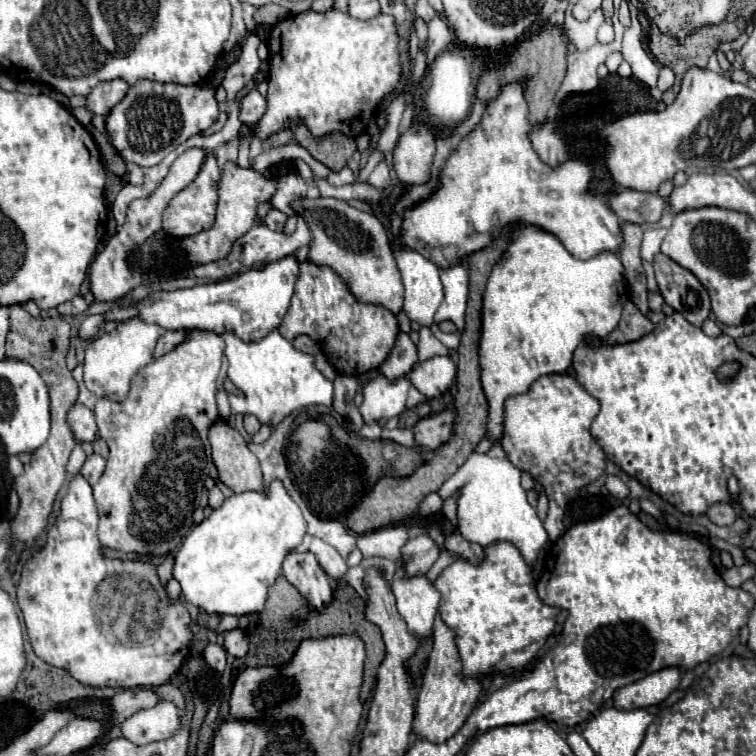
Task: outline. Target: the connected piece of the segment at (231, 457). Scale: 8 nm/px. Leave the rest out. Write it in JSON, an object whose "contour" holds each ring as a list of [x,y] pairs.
{"contour":[[[218,417],[210,427],[208,441],[212,445],[212,461],[218,467],[218,477],[226,487],[234,493],[248,489],[264,491],[258,459],[232,425]]]}

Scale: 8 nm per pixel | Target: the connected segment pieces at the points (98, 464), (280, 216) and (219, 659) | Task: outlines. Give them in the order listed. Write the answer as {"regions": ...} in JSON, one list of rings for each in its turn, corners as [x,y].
{"regions":[[[[92,453],[92,455],[86,457],[86,463],[82,465],[80,475],[82,475],[90,485],[96,485],[98,479],[100,479],[100,475],[104,473],[104,467],[106,467],[104,457],[98,455],[98,453]]],[[[270,209],[268,211],[268,215],[264,217],[264,225],[268,227],[268,229],[272,229],[272,231],[282,231],[284,229],[284,223],[286,223],[286,215],[284,213],[280,213],[278,209]]],[[[208,643],[208,645],[206,645],[206,649],[204,649],[204,659],[206,659],[206,663],[208,663],[212,669],[216,669],[218,673],[222,673],[224,667],[226,667],[226,651],[224,651],[224,647],[218,645],[218,643]]]]}

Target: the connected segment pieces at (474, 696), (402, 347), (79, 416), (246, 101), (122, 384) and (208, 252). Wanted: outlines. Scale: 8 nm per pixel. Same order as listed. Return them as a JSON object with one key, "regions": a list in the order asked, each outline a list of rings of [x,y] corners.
{"regions":[[[[436,615],[434,621],[434,649],[428,659],[428,667],[422,679],[422,687],[418,693],[416,703],[416,715],[414,715],[414,733],[432,741],[442,743],[448,737],[452,737],[466,717],[472,713],[472,709],[478,705],[482,693],[482,677],[466,677],[462,671],[462,661],[456,647],[456,633],[442,621],[440,615]]],[[[400,333],[394,349],[388,355],[388,359],[380,365],[380,373],[388,381],[396,381],[396,379],[408,375],[416,363],[418,363],[416,345],[412,343],[412,339],[406,333]]],[[[76,403],[70,409],[70,413],[68,413],[68,425],[70,425],[70,429],[72,429],[72,433],[74,433],[74,437],[76,437],[78,443],[94,441],[96,439],[96,431],[98,429],[96,429],[94,413],[88,407]]],[[[250,91],[244,99],[242,99],[242,109],[240,109],[240,119],[248,125],[258,125],[258,121],[262,119],[262,115],[266,113],[268,103],[266,97],[260,95],[258,91]]],[[[136,315],[128,321],[120,321],[114,331],[92,339],[86,347],[86,359],[84,359],[84,383],[86,383],[86,387],[92,393],[96,393],[98,397],[108,397],[112,401],[124,399],[124,395],[128,393],[132,375],[140,367],[154,361],[152,349],[164,331],[166,329],[162,329],[160,325],[148,325],[146,321],[142,321]]],[[[228,161],[224,165],[224,169],[220,173],[220,181],[218,181],[218,207],[216,207],[216,219],[214,219],[212,227],[200,231],[196,235],[178,239],[174,243],[174,249],[186,251],[188,267],[206,265],[206,263],[212,263],[212,261],[218,261],[218,259],[226,257],[230,253],[232,245],[240,237],[244,237],[244,233],[250,231],[250,227],[256,219],[258,205],[266,203],[266,201],[272,201],[276,189],[278,189],[278,179],[266,177],[252,167],[240,167],[238,163]]]]}

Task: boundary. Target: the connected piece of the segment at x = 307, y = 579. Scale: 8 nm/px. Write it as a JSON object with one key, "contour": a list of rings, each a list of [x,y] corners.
{"contour":[[[292,551],[288,559],[284,559],[282,571],[288,583],[292,583],[306,599],[306,607],[310,611],[320,613],[326,605],[332,603],[334,589],[330,585],[330,577],[312,553]]]}

